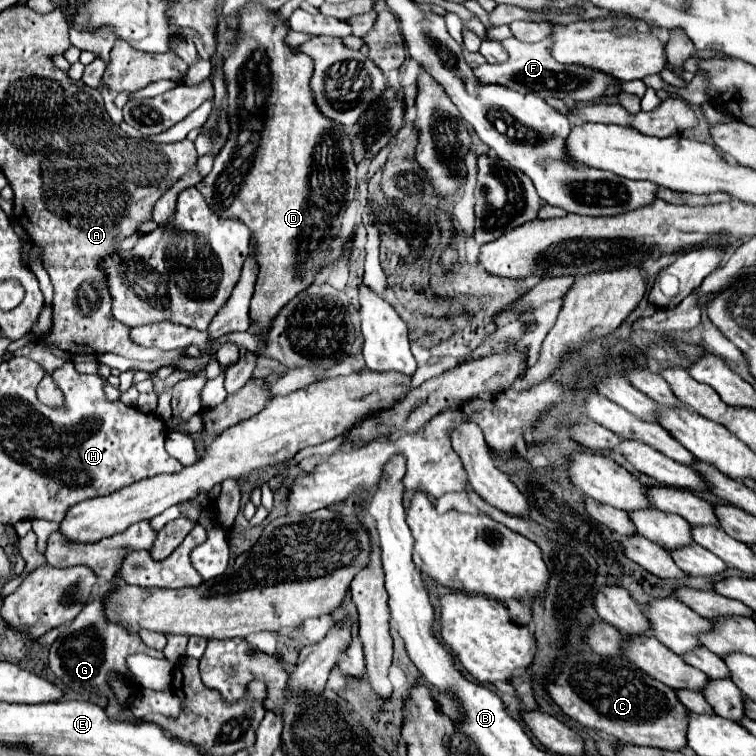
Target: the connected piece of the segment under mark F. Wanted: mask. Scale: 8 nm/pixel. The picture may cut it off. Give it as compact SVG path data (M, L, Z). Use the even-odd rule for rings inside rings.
M510 37L510 39L506 39L506 51L510 55L508 61L502 65L484 63L484 65L476 67L474 73L478 73L478 81L506 85L518 93L538 93L544 99L560 97L560 99L572 99L576 103L594 103L598 99L602 99L606 95L608 87L612 87L612 85L620 85L620 91L628 91L638 97L644 95L646 85L642 81L618 81L616 77L612 77L608 73L600 73L596 69L588 69L588 67L580 67L580 65L562 65L562 63L554 61L554 57L550 55L550 45L552 45L550 37L546 37L544 41L538 41L538 43L522 43L522 41Z

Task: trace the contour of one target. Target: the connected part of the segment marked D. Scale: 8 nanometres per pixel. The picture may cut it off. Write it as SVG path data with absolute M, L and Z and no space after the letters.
M250 1L246 3L240 11L238 11L238 29L234 31L234 39L230 39L230 55L224 59L222 71L224 71L224 81L226 81L226 93L228 93L228 123L230 123L230 137L224 143L222 151L218 153L218 157L214 159L214 167L208 173L208 177L204 177L196 189L204 195L208 207L224 219L238 219L242 221L254 239L254 261L258 265L258 277L256 277L256 287L254 287L254 295L250 299L250 323L254 325L254 331L260 339L266 339L272 321L276 319L276 315L280 313L280 309L300 291L304 291L306 287L310 287L316 279L316 275L322 271L322 267L326 265L326 257L330 251L330 241L334 239L334 235L340 231L340 223L344 217L344 211L348 207L348 203L354 199L356 193L356 165L354 165L354 157L352 157L352 145L350 145L350 137L344 131L344 127L332 119L328 119L316 105L314 101L314 93L310 89L310 81L312 81L312 73L314 73L314 61L298 51L296 47L290 47L286 43L286 35L288 35L290 27L288 21L278 13L278 11L270 11L264 3L260 1Z

